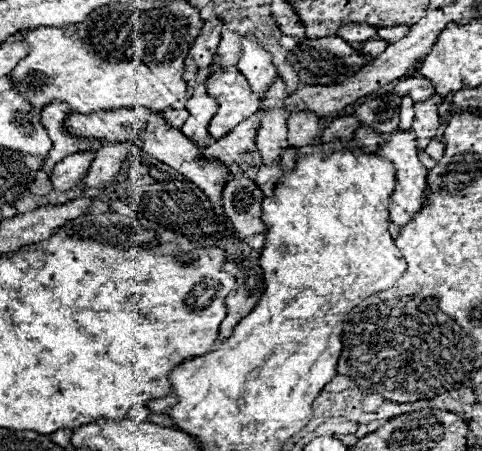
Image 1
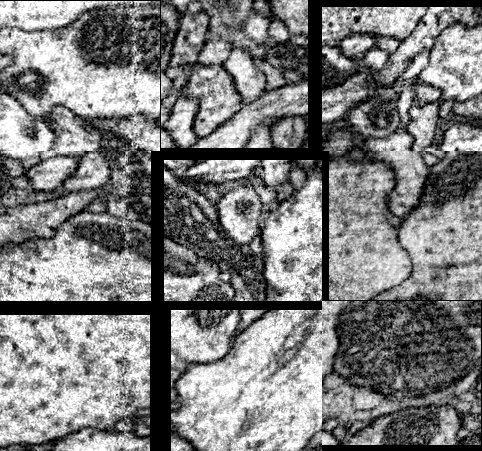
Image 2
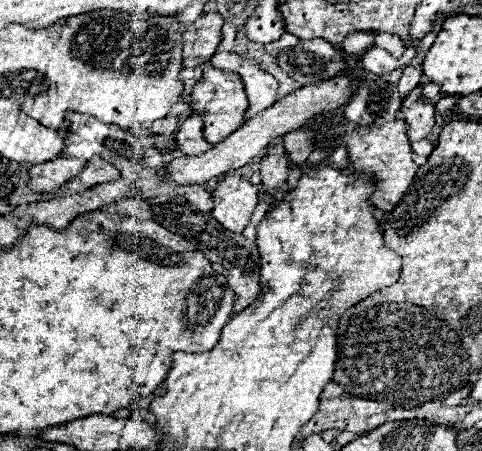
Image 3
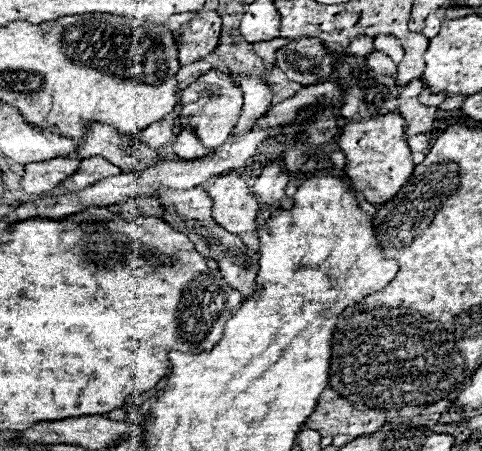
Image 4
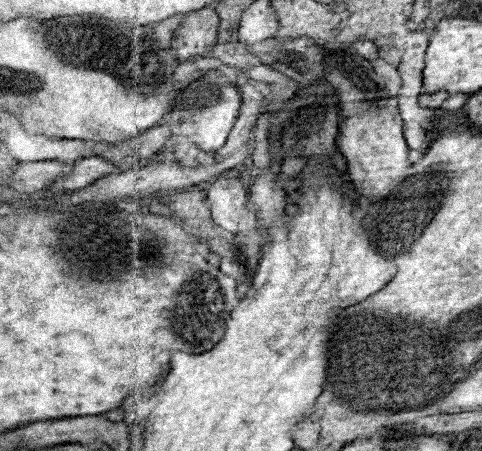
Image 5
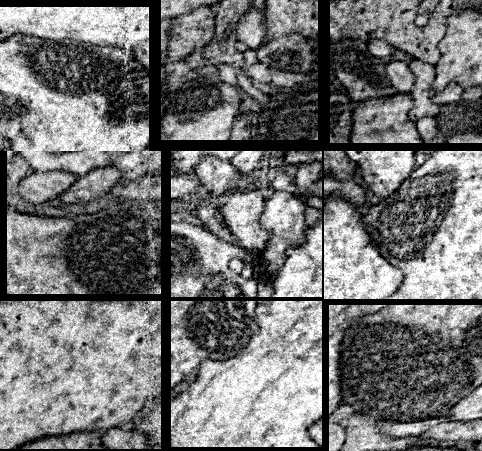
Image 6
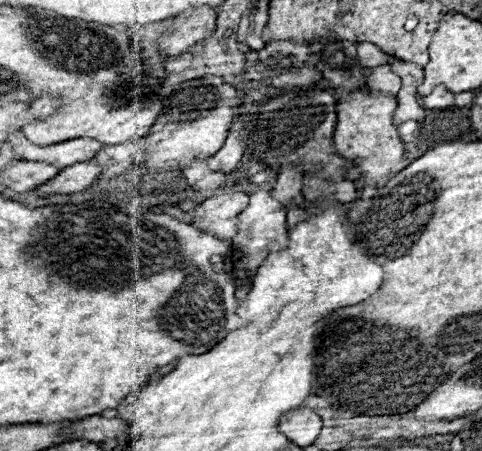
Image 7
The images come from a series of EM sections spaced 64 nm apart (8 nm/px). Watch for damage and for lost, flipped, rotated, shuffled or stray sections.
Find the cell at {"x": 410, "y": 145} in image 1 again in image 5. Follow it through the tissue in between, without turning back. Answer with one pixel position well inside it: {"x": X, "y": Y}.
{"x": 373, "y": 142}

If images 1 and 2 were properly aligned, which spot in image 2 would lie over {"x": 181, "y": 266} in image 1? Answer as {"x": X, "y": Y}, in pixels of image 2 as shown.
{"x": 184, "y": 275}

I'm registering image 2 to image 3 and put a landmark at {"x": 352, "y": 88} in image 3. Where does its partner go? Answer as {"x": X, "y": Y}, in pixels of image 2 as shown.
{"x": 352, "y": 94}

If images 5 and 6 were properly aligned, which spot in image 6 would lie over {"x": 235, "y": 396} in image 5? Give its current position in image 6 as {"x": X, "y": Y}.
{"x": 261, "y": 401}

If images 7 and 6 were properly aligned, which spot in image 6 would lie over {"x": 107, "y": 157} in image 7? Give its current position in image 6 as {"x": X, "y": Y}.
{"x": 120, "y": 165}

